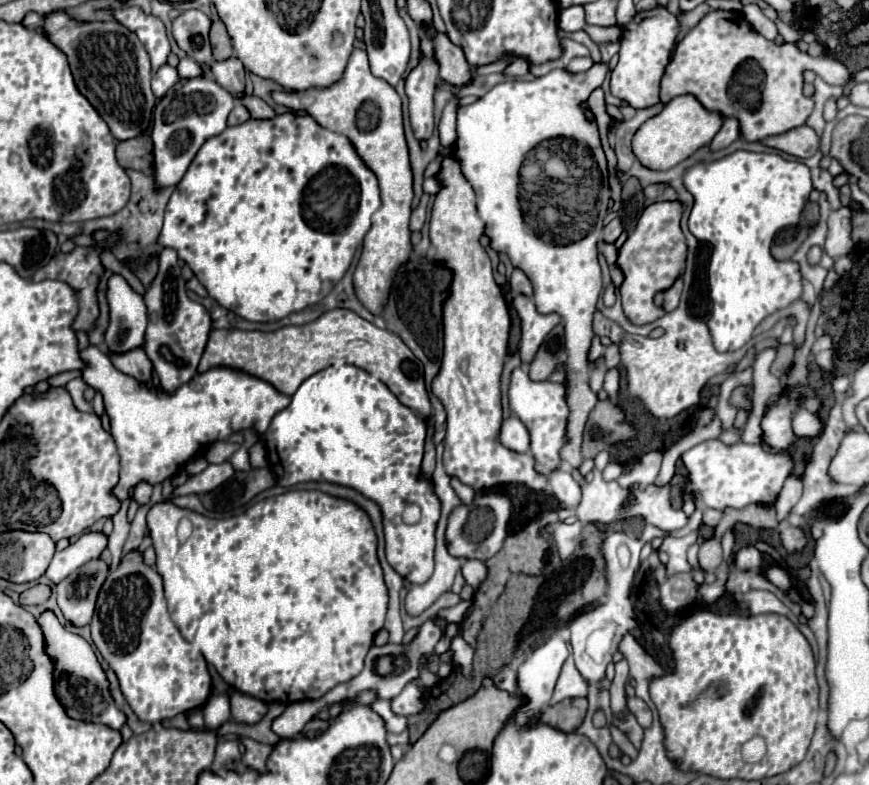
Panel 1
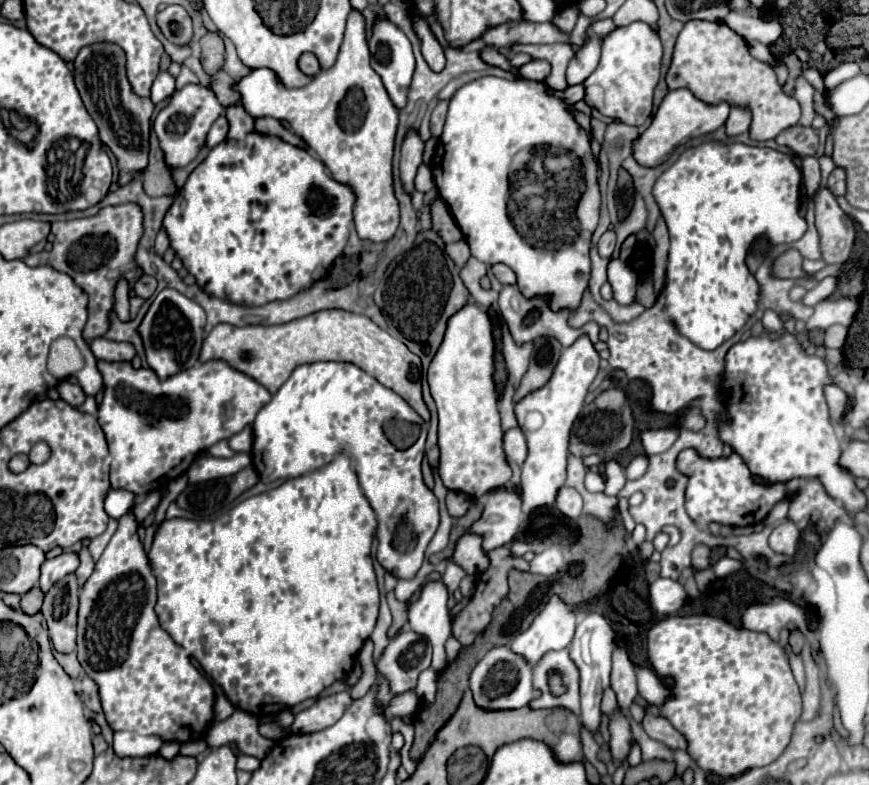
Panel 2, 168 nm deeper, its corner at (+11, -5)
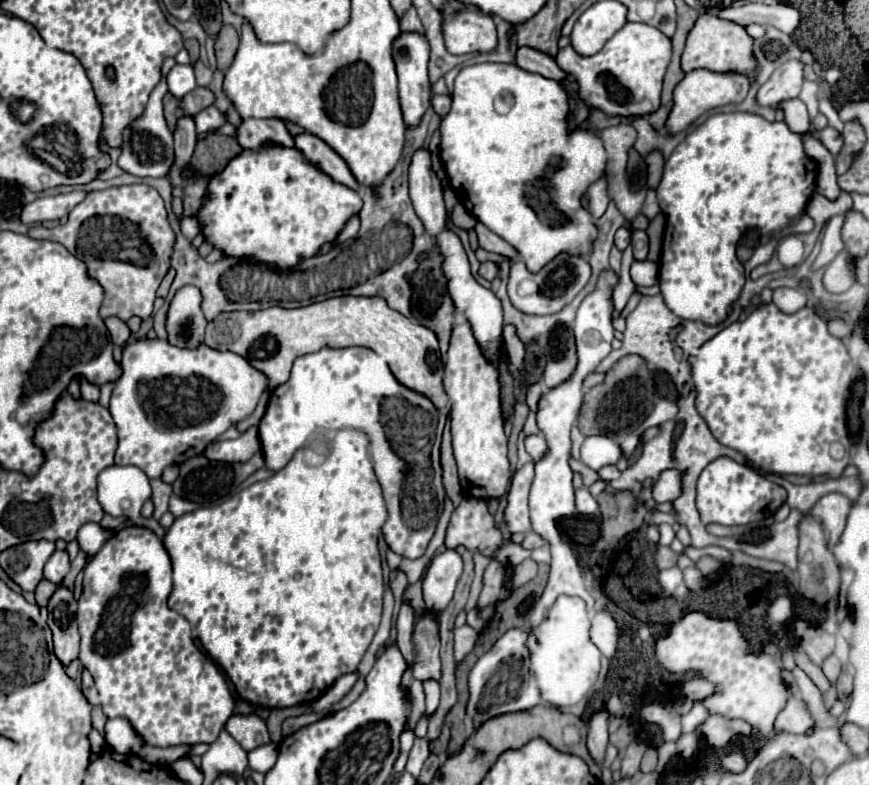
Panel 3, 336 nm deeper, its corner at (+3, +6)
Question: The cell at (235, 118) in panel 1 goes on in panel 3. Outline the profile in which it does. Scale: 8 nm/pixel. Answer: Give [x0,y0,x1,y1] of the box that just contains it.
[194,107,224,133]

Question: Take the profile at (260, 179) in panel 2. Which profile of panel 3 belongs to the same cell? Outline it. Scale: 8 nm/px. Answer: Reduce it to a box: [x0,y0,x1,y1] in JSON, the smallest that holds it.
[200,145,362,269]

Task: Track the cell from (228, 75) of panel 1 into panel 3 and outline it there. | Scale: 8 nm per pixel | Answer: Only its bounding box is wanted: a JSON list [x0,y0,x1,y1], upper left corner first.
[238,119,294,149]

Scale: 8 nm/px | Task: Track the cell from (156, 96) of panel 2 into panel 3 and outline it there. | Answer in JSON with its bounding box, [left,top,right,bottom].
[168,65,196,99]

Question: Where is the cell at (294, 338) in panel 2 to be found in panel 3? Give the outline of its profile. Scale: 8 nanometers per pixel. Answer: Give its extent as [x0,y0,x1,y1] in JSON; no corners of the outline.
[204,297,448,409]

